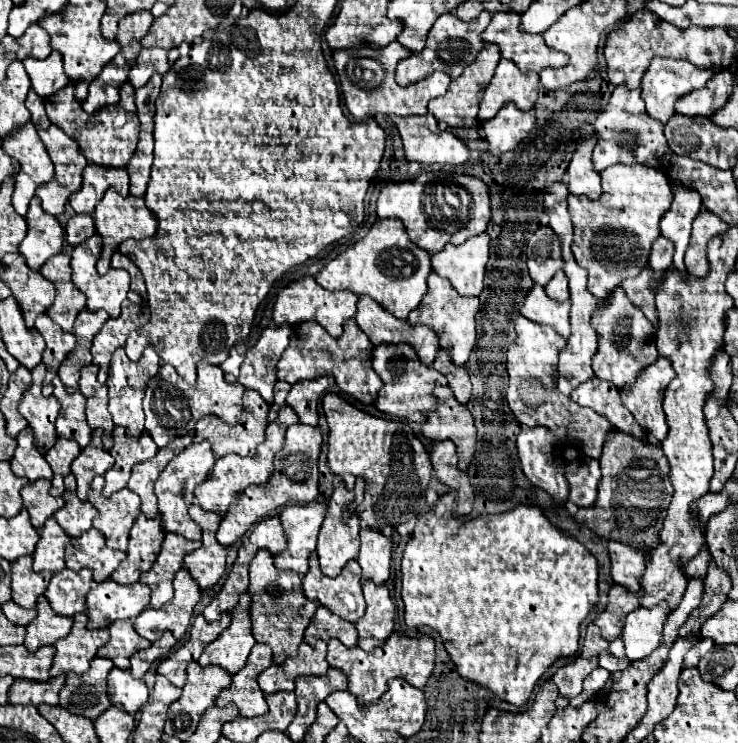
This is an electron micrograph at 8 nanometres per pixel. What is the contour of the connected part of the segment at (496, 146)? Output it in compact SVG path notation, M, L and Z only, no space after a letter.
M508 103L506 107L502 107L496 113L496 117L492 117L488 121L482 121L478 125L478 129L482 133L482 139L488 141L488 153L490 155L502 155L504 151L512 151L522 139L528 137L528 133L532 131L532 127L534 127L534 111L520 111L512 103Z

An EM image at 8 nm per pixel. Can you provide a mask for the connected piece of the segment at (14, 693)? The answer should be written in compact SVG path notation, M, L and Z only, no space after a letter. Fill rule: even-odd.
M64 675L50 679L46 683L34 683L16 679L8 691L8 703L10 705L58 705L58 691L64 685Z

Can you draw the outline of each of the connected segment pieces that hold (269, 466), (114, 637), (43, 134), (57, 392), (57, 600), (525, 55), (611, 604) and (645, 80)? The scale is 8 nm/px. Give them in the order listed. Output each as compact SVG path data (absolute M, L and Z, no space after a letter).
M284 405L282 411L278 413L278 421L276 423L270 423L268 429L266 429L266 441L258 447L258 453L254 457L238 457L238 455L226 455L226 457L220 457L214 467L210 469L210 479L206 479L206 483L200 483L196 487L196 499L198 499L198 505L206 511L214 511L218 513L220 517L224 517L228 513L228 507L232 503L236 503L236 497L248 487L248 485L262 485L262 483L268 483L270 481L270 475L274 473L274 455L282 449L282 443L284 443L284 431L292 425L292 423L298 423L298 417L296 413Z
M114 621L108 627L108 631L110 631L110 641L104 647L100 647L98 657L110 659L118 669L128 669L130 655L150 647L150 641L146 641L134 631L132 621Z
M56 125L40 131L40 139L52 157L56 175L52 183L38 187L36 197L46 213L58 217L64 213L68 197L82 187L82 169L86 167L86 157L78 151L78 143Z
M58 377L54 379L52 385L54 385L54 397L62 403L62 411L56 419L56 433L60 437L74 439L84 449L92 439L92 429L88 427L88 423L84 419L86 399L80 391L68 393Z
M62 569L52 575L44 595L58 615L72 617L86 611L86 593L92 589L92 585L94 581L90 569Z
M494 13L490 25L486 31L482 31L482 41L484 43L494 43L500 49L500 55L506 59L512 59L520 71L542 71L546 67L564 67L568 63L568 57L560 51L554 51L546 47L542 35L528 35L522 33L520 29L520 15L518 13Z
M612 585L608 591L608 605L606 609L594 619L594 623L600 627L602 637L606 641L612 641L622 633L622 623L626 621L626 615L640 607L642 593L630 593L622 585Z
M654 57L650 67L646 69L646 75L642 77L642 99L646 103L646 111L652 119L658 119L662 123L668 123L668 119L674 115L674 103L696 89L702 89L712 77L714 69L702 69L698 65L692 65L686 59L666 59L666 57Z

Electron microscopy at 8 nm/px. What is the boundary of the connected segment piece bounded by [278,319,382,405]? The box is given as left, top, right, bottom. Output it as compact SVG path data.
M350 319L344 325L344 335L338 339L326 335L326 331L322 331L318 323L302 323L294 327L292 331L294 333L290 335L290 345L278 361L280 381L294 385L304 379L318 379L324 375L332 375L340 391L354 397L362 405L374 403L376 393L382 387L382 381L370 367L370 355L372 355L374 345L370 345L370 339L366 339L366 333L358 327L358 323L354 323L354 319Z

